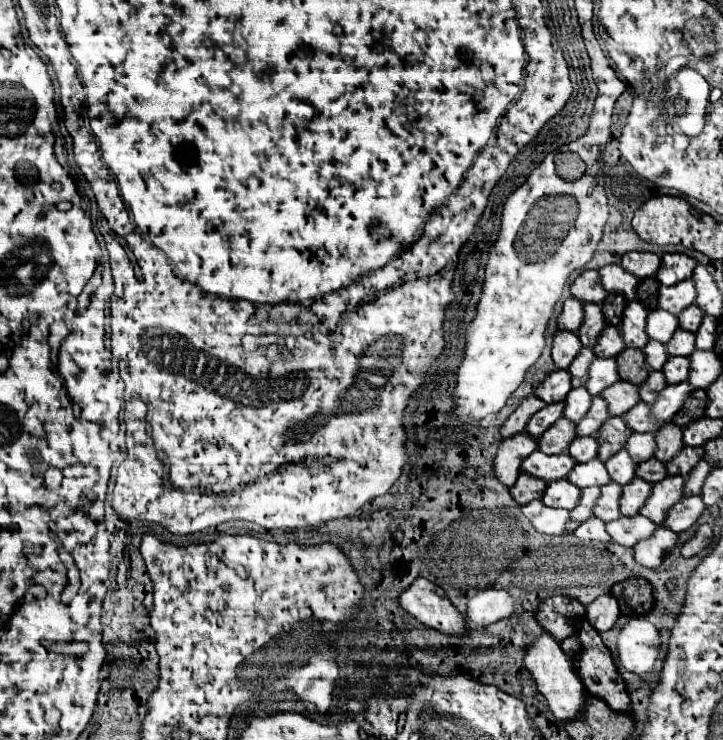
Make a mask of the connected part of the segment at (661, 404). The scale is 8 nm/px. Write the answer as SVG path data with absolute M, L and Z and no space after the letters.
M685 381L679 383L679 385L669 385L665 387L659 395L657 395L657 401L651 405L651 413L653 413L653 419L655 421L671 421L671 417L681 409L683 401L687 399L691 391L691 385L687 385Z

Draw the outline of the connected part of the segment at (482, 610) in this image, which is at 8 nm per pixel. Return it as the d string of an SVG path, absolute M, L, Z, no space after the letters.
M487 589L473 595L467 603L467 619L475 627L487 627L499 619L511 617L515 611L515 599L507 591Z

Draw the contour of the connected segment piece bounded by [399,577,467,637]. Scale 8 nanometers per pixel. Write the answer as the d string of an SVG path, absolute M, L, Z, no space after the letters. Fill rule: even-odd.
M415 579L399 597L399 605L425 627L437 629L445 635L463 637L467 625L463 615L451 605L445 591L429 579Z

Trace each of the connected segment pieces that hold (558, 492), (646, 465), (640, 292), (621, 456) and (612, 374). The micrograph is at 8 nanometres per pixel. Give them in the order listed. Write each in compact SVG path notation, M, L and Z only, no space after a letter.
M567 479L561 481L551 481L545 487L543 493L543 503L549 507L557 507L557 509L573 509L581 499L581 491L579 487L575 487L573 483L569 483Z
M651 457L649 461L643 461L639 467L637 467L637 475L649 483L659 483L667 477L667 469L661 461L657 461L655 457Z
M655 277L643 279L637 285L637 301L647 307L647 311L657 309L657 293L659 293L659 281Z
M621 449L613 457L609 457L605 467L609 471L611 481L615 481L619 485L627 485L635 477L635 463L629 457L629 453L625 453L625 449Z
M595 359L589 367L589 379L585 383L585 389L591 395L599 395L605 387L613 385L619 381L619 373L617 373L617 363L615 359Z

